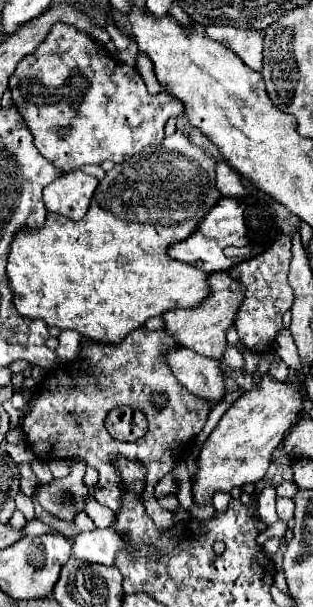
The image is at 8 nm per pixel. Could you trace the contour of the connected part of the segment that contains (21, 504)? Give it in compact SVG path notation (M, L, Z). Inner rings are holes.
M22 492L16 496L16 508L24 514L26 520L32 520L32 518L34 518L34 506L32 506L32 500L26 498Z

